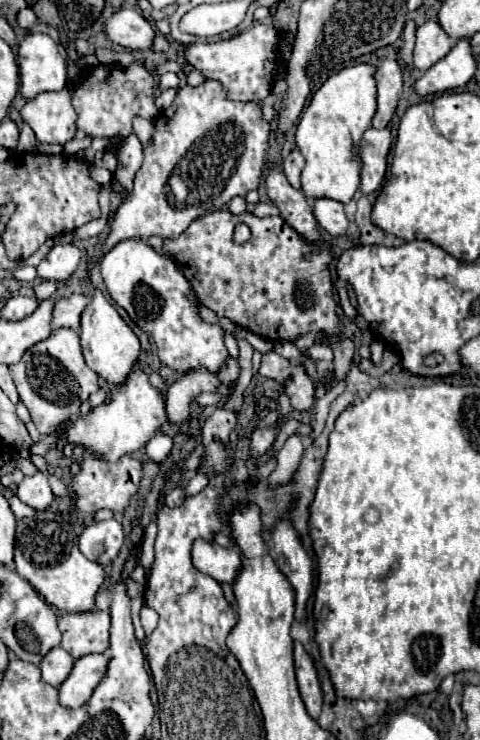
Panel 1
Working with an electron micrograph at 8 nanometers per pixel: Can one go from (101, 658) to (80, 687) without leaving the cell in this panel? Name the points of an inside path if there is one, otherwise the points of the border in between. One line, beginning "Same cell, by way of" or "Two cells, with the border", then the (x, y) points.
Same cell, by way of (86, 674)

